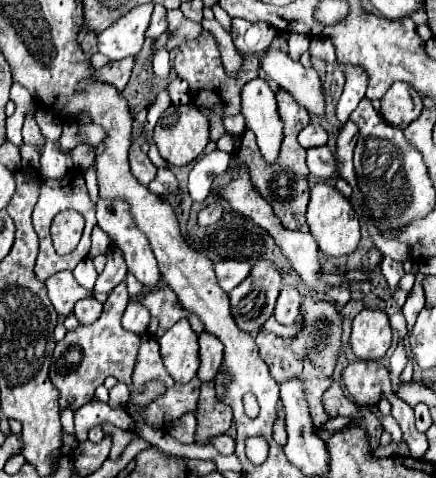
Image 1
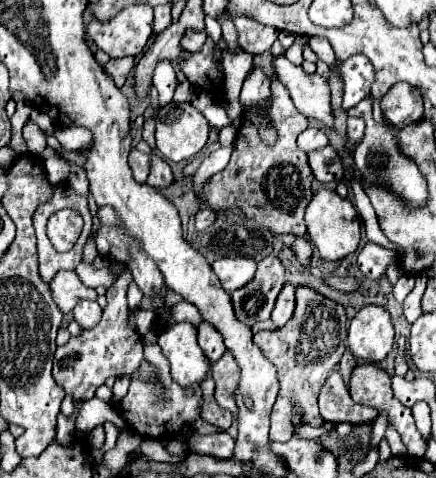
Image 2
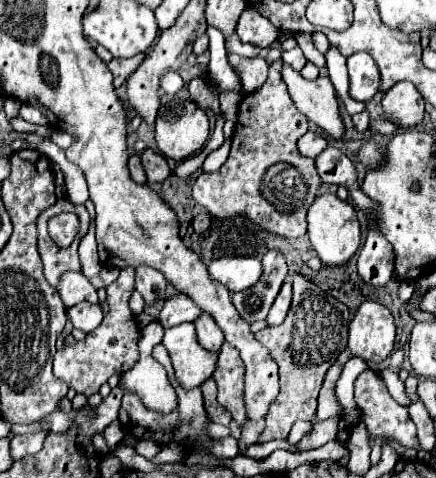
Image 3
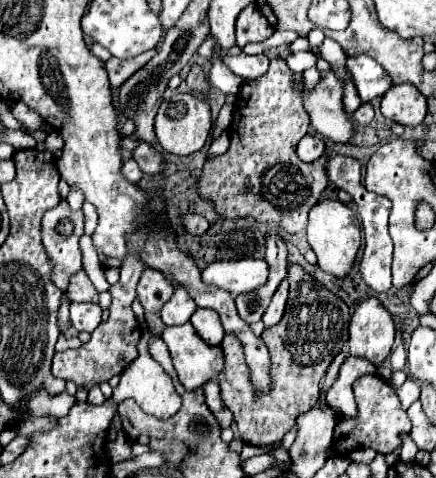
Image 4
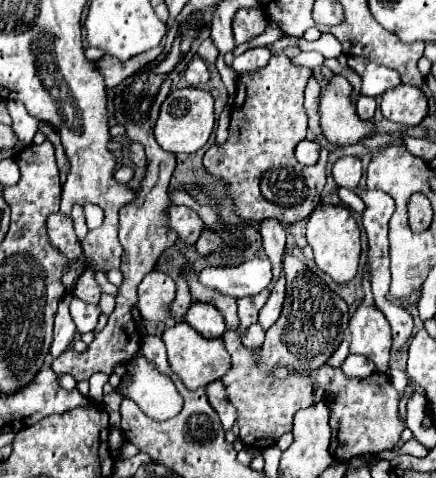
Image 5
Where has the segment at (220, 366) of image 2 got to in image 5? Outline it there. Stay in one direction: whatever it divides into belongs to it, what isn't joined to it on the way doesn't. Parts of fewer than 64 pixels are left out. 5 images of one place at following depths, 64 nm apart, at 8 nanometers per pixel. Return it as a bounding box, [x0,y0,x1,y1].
[222,254,348,450]

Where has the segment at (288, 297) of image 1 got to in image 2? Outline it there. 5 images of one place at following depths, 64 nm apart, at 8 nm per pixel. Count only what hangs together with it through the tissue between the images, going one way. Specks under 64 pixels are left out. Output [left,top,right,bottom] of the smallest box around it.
[270,284,294,326]

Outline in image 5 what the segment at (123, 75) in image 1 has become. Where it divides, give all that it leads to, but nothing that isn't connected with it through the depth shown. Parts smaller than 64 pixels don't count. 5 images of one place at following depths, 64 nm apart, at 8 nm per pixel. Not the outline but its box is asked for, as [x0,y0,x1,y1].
[96,46,162,88]

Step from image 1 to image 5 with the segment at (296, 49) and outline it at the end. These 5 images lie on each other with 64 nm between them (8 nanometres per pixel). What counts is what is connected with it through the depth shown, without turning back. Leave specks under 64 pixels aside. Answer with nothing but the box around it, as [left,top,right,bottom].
[292,51,325,69]

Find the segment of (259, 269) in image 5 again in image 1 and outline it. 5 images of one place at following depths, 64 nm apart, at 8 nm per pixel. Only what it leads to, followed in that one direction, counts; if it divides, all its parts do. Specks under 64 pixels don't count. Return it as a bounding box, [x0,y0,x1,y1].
[214,260,252,292]

